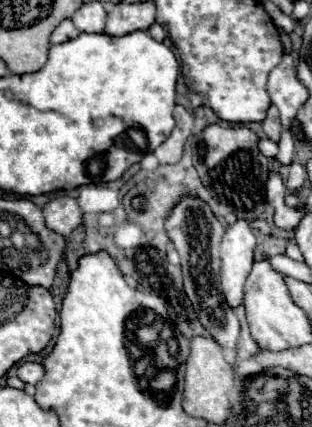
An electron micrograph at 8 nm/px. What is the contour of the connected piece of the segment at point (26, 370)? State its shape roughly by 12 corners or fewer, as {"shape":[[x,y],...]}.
{"shape":[[28,361],[16,373],[24,383],[36,385],[44,365]]}

